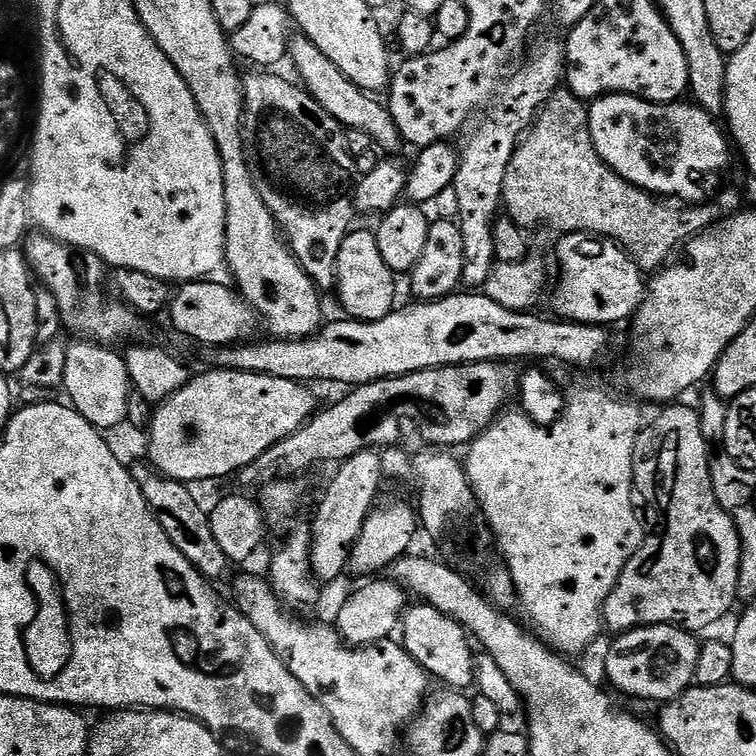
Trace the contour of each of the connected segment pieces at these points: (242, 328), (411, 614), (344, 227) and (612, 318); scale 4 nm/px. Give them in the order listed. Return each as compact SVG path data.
M211 279L184 282L175 289L170 300L172 324L184 336L197 340L200 344L216 344L215 346L232 346L243 341L258 324L258 317L240 295L239 291L227 288L224 284L211 284Z
M417 603L417 608L409 607L402 617L402 643L405 650L428 671L429 677L441 680L441 685L452 690L468 690L476 683L476 656L469 633L457 620L444 616L430 605Z
M252 70L249 76L243 77L244 85L244 149L248 151L248 165L252 168L252 177L256 183L258 194L262 194L262 202L272 211L277 225L282 229L286 237L286 243L292 250L298 263L306 270L306 274L314 281L317 289L335 289L336 286L336 263L338 262L338 250L342 250L342 242L353 227L354 217L354 157L348 152L348 138L343 124L339 124L324 107L311 96L299 83L291 84L280 76L271 76L268 70Z
M569 232L559 238L556 254L560 258L560 281L552 296L553 313L573 324L613 326L631 321L646 291L645 273L631 254L613 240L590 232Z

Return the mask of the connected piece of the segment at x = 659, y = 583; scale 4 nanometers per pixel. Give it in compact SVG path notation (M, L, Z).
M676 402L657 412L660 413L653 418L652 424L645 423L643 427L641 427L638 438L636 439L636 445L634 446L634 466L632 467L632 483L635 491L639 493L639 495L641 492L644 496L656 496L657 502L660 503L660 512L664 515L664 529L662 529L657 536L649 535L647 539L645 539L638 551L630 558L630 562L626 562L626 566L622 570L622 574L614 586L614 590L606 598L606 602L604 603L603 627L607 629L607 631L609 628L612 634L631 632L634 628L645 628L647 624L674 624L689 630L708 628L711 624L718 623L719 620L731 610L732 603L737 603L738 600L740 535L734 526L734 522L726 514L726 510L722 510L722 506L714 494L714 486L710 482L710 466L708 465L710 444L709 441L705 440L702 434L699 411L697 411L695 407L687 408L684 402Z

